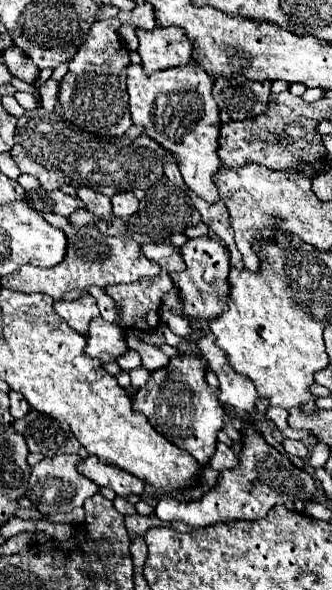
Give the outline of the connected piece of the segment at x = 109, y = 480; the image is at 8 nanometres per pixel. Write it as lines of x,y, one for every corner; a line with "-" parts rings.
89,455
87,459
83,459
77,469
81,471
81,475
95,481
99,487
109,487
121,497
143,493
143,485
141,481
135,479
135,475
129,475
127,471
121,471
119,467
101,463
95,455

